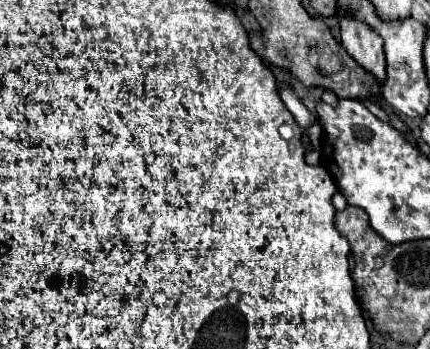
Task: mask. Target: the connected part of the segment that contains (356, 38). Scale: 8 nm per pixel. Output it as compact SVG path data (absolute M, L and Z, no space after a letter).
M341 19L341 45L345 51L369 73L377 77L379 83L385 83L385 53L383 53L383 39L373 33L367 23Z

